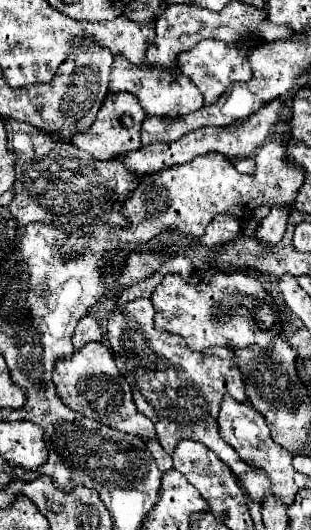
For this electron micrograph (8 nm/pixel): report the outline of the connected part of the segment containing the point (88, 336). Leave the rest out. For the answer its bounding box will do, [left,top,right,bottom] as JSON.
[73,317,103,349]

